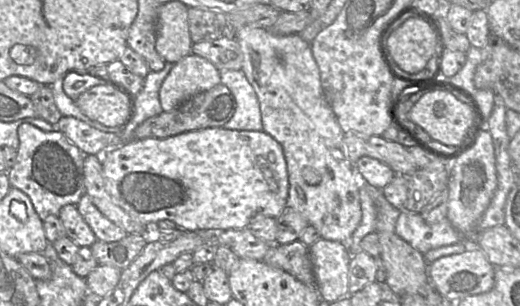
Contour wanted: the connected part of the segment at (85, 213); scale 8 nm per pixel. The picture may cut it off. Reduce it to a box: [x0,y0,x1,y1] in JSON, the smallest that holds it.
[75,194,128,242]

